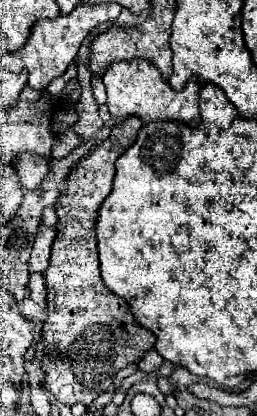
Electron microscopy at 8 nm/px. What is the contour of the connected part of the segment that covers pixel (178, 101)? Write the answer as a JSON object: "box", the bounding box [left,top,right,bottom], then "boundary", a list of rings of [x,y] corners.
{"box":[102,60,200,128],"boundary":[[[132,60],[132,62],[116,62],[112,64],[104,78],[102,78],[108,94],[108,110],[112,118],[124,120],[130,116],[136,116],[144,122],[152,120],[180,120],[192,128],[200,124],[200,114],[198,114],[198,94],[200,94],[200,80],[192,78],[188,80],[186,88],[182,92],[174,92],[170,84],[162,78],[162,74],[148,64],[146,60]]]}

